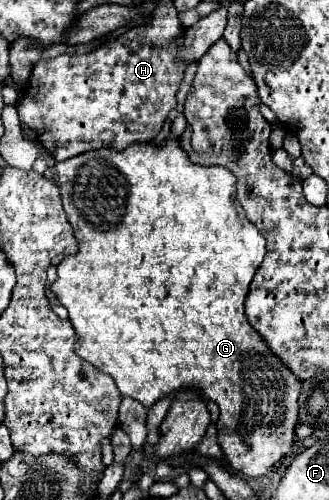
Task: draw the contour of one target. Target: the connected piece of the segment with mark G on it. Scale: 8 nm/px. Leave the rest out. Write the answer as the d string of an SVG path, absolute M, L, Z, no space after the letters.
M170 139L164 147L156 147L150 143L132 143L124 151L88 151L86 155L78 155L68 161L54 163L56 169L56 185L62 193L62 203L68 215L68 221L74 229L74 235L78 239L78 253L64 257L64 261L56 267L58 277L50 285L50 291L56 295L56 299L68 309L68 319L72 321L76 329L76 355L94 365L98 371L108 373L114 381L118 391L124 397L132 397L144 407L152 407L162 397L182 391L182 389L194 389L202 393L204 397L212 399L220 407L220 419L218 419L218 445L224 453L224 459L228 465L244 473L246 477L262 477L274 467L284 455L292 451L294 445L294 431L298 427L298 395L302 381L280 361L278 355L270 351L266 341L254 331L250 325L246 313L244 313L244 299L248 295L250 281L254 279L254 273L258 265L262 263L266 255L266 239L260 235L260 231L246 219L246 213L242 205L236 199L236 183L234 175L226 171L224 167L198 167L190 163L188 155L182 151L176 139Z

